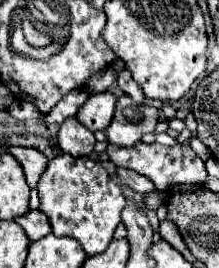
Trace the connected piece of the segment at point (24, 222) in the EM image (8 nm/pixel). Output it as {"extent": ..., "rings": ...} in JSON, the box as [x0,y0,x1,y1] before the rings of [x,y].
{"extent":[16,211,52,241],"rings":[[[30,211],[28,215],[22,215],[20,219],[16,219],[16,223],[24,227],[24,231],[26,231],[30,241],[38,241],[38,239],[42,239],[42,237],[52,233],[50,221],[42,211]]]}

